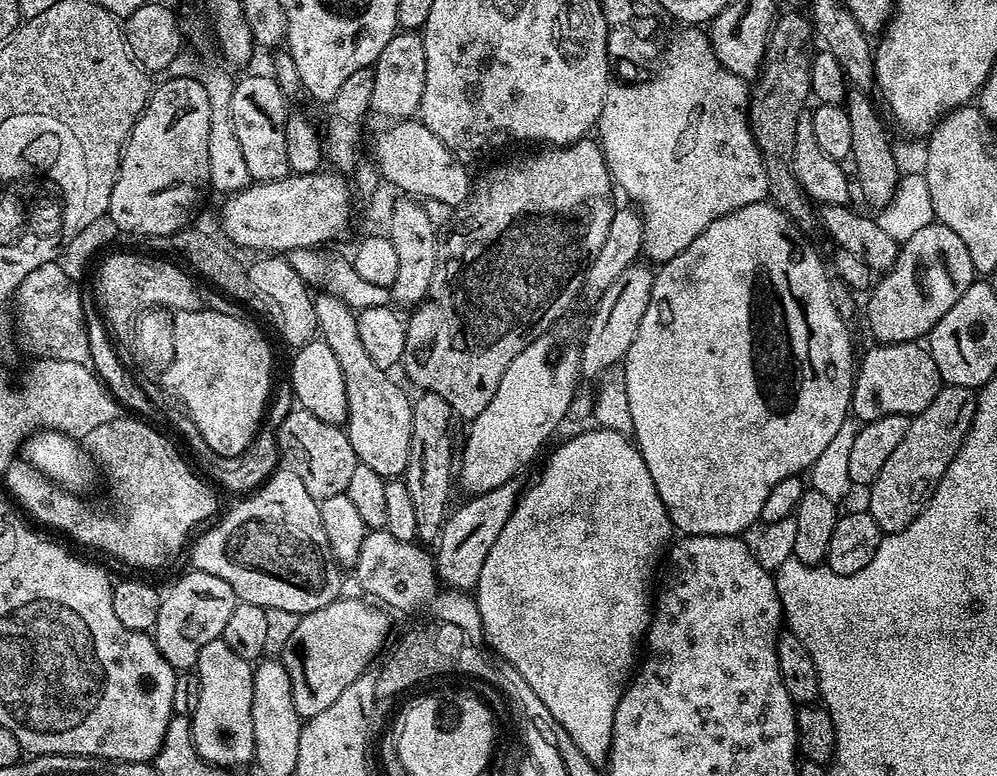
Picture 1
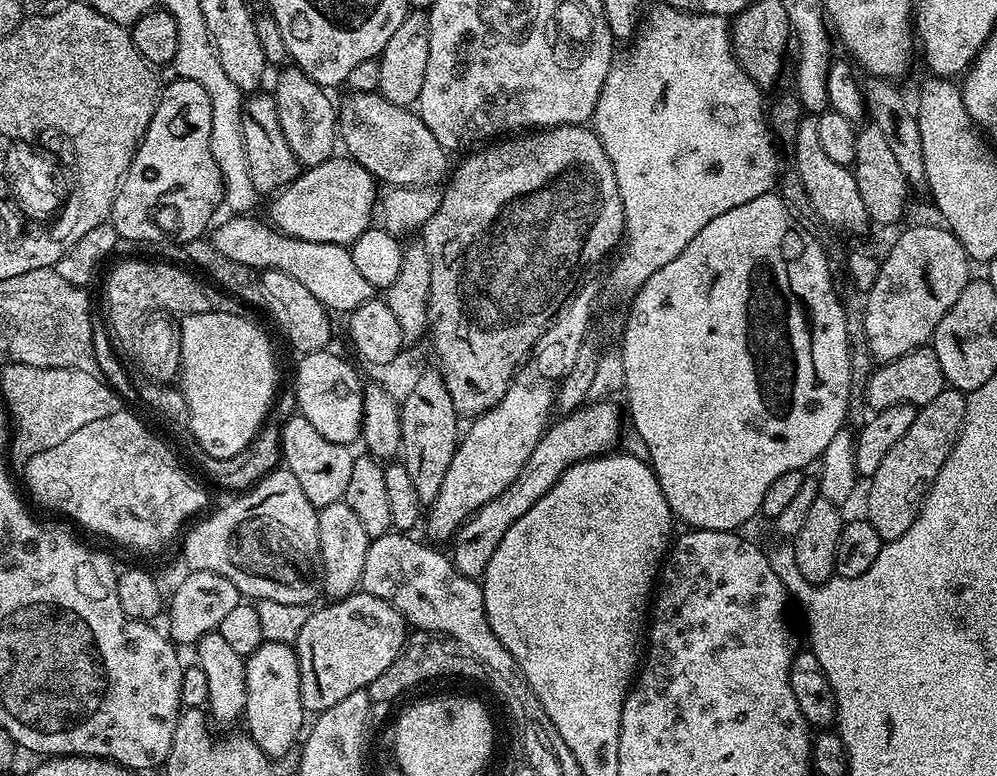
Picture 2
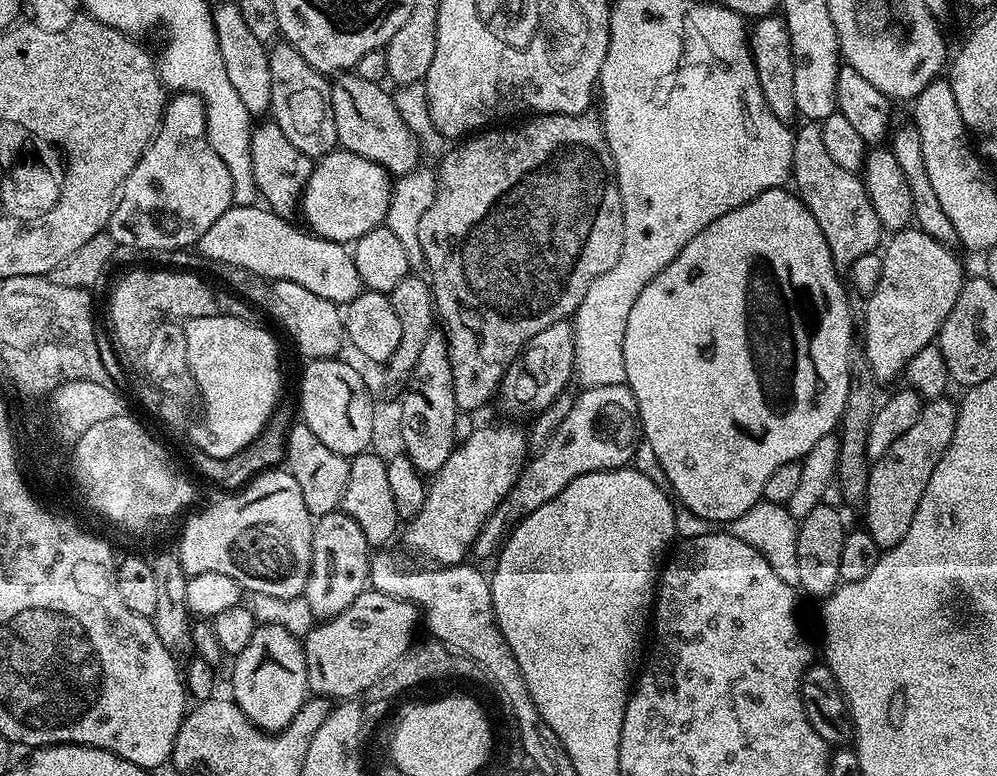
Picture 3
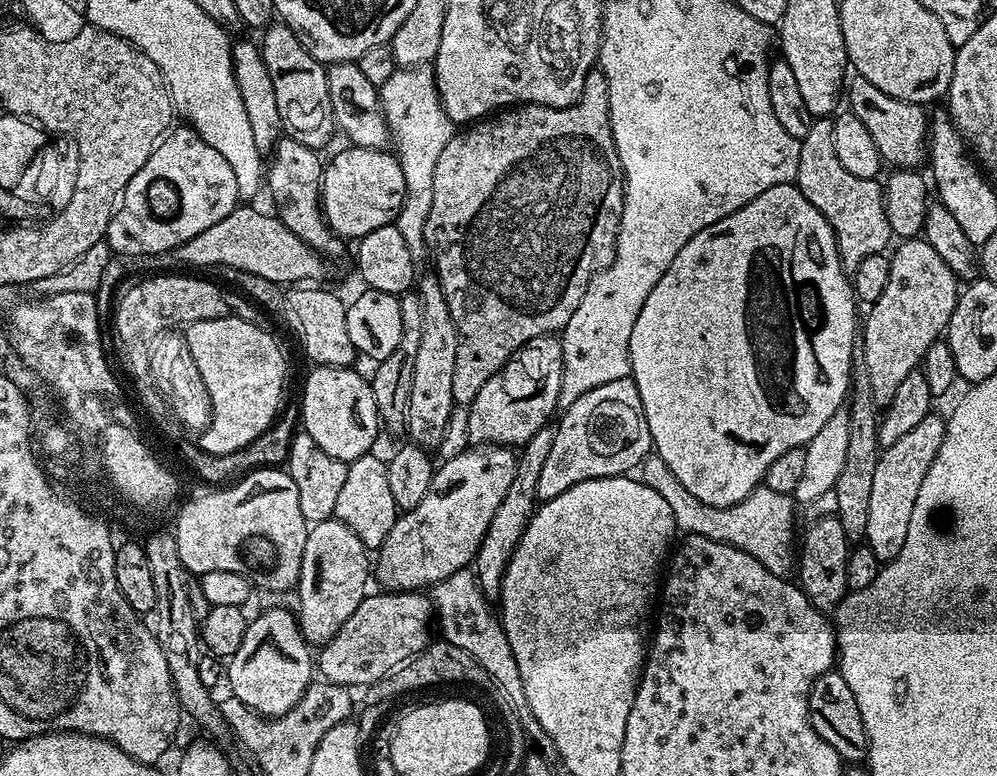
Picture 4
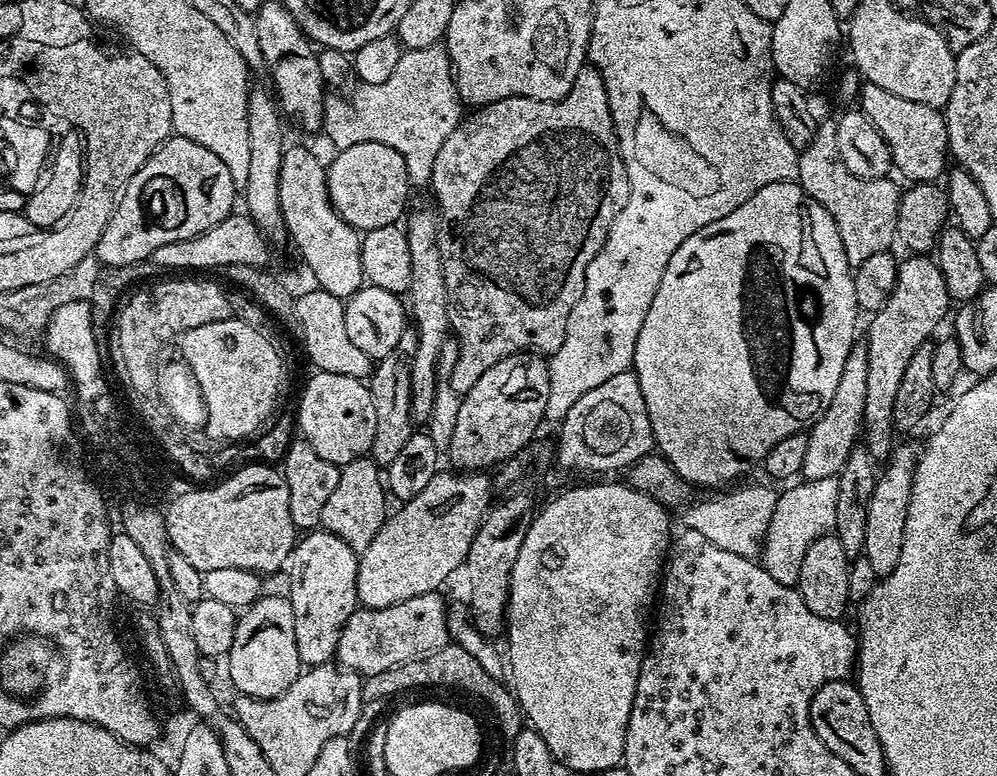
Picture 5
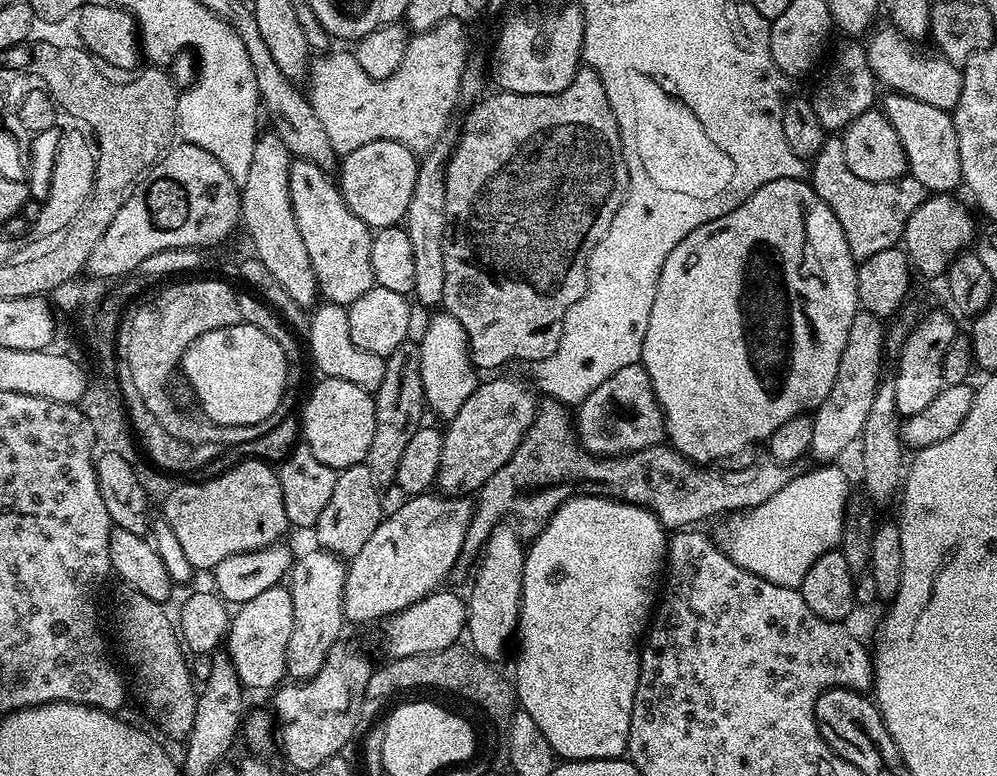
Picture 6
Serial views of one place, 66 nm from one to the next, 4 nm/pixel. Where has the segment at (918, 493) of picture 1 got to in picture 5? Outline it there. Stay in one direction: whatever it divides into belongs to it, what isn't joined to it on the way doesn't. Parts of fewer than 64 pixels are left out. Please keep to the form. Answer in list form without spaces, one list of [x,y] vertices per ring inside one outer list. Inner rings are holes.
[[[897,445],[887,459],[885,470],[876,479],[875,490],[868,506],[866,518],[866,540],[863,555],[870,562],[877,579],[886,579],[898,566],[905,541],[906,514],[912,497],[913,482],[916,475],[916,461],[919,451],[910,446]]]

